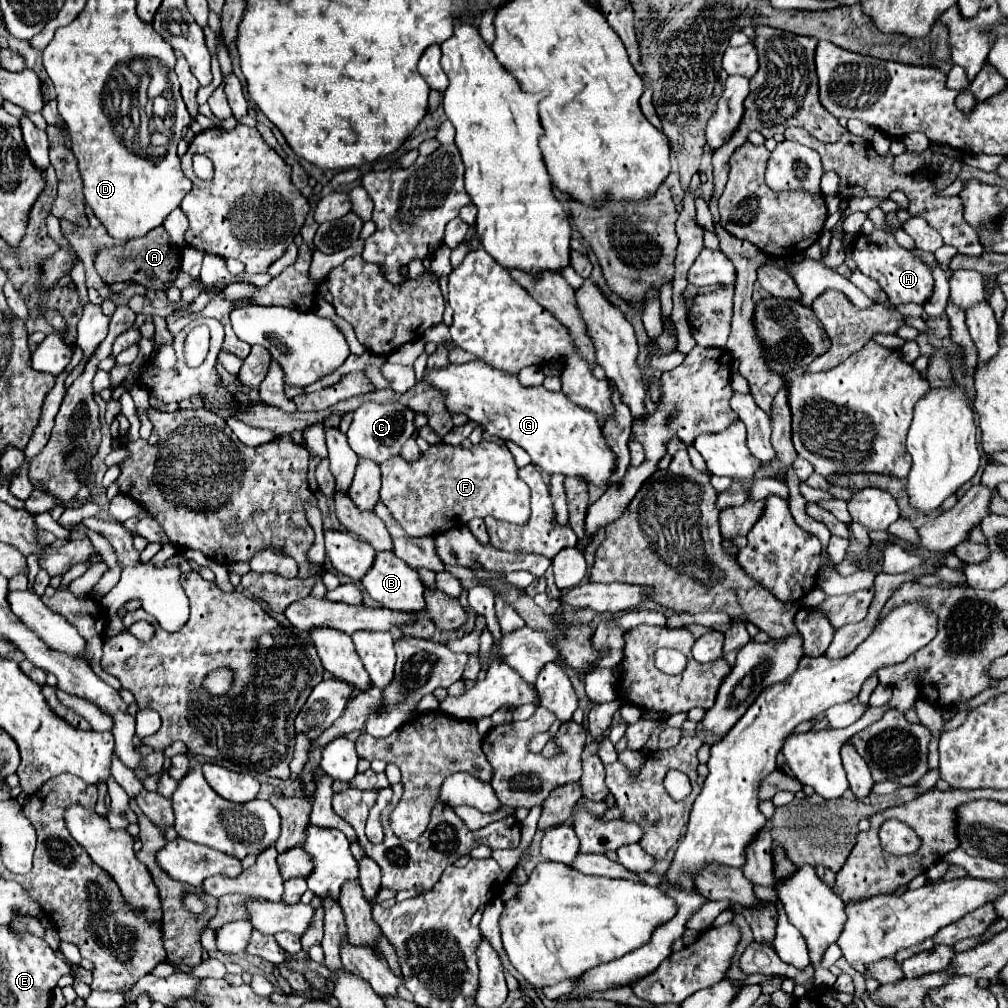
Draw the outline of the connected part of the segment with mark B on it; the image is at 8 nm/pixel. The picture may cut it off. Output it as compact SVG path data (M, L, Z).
M379 552L375 564L371 566L371 572L367 572L361 584L369 592L369 596L383 608L395 612L411 612L411 614L419 614L425 610L425 600L423 600L425 588L419 580L419 574L413 568L407 568L407 564L403 564L403 560L399 560L393 552Z

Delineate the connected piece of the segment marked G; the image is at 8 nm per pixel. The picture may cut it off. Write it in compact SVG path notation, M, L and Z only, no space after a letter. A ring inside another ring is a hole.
M471 360L463 364L447 364L445 368L427 368L423 382L445 394L445 406L451 414L465 414L469 420L485 426L491 436L511 440L521 446L533 460L549 474L561 472L565 476L583 476L589 484L605 484L615 468L615 454L607 448L599 420L593 412L573 404L563 392L549 392L543 386L523 386L517 374L509 374L493 368L483 360Z

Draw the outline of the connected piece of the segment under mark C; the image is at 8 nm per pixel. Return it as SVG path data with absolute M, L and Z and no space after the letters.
M363 404L355 414L353 414L353 422L347 430L347 440L351 450L359 456L359 458L369 458L377 464L397 456L401 452L401 446L413 436L415 426L413 426L413 418L415 414L401 406L401 404Z

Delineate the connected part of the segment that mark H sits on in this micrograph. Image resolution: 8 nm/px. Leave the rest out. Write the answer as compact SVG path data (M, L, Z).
M889 212L887 214L887 228L885 230L873 230L865 242L863 242L863 234L855 236L853 248L851 248L851 256L857 264L857 268L865 274L871 276L873 280L879 282L879 286L883 288L883 292L887 294L889 302L893 306L899 304L907 304L907 302L915 302L915 304L925 304L931 294L933 294L933 274L931 268L915 258L909 250L905 250L903 246L899 246L893 238L893 230L891 228L901 228L901 222L897 218L897 212Z

